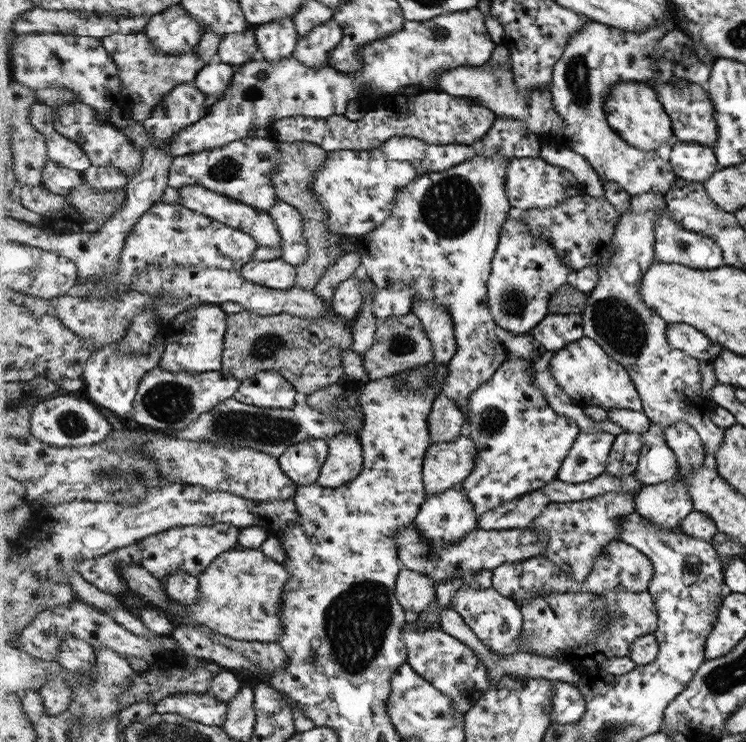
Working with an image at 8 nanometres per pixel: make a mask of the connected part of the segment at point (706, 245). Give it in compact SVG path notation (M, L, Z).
M668 210L665 211L662 217L656 220L655 236L655 260L658 260L658 262L682 264L695 270L713 270L714 268L721 268L726 265L722 249L714 239L678 226L678 224L671 220Z

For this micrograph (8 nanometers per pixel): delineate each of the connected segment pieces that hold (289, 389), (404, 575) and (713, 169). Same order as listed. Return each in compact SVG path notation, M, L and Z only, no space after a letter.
M260 371L243 380L235 397L264 409L292 409L299 394L280 371Z
M403 567L395 585L395 597L404 611L436 611L435 590L434 581L428 575Z
M678 141L673 146L669 164L676 176L694 183L708 181L719 169L714 149L696 142Z

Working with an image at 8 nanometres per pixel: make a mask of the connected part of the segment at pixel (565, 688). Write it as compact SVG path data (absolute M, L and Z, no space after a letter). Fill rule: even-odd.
M561 681L555 684L552 698L552 724L570 724L579 721L586 712L586 699L583 692L574 684Z

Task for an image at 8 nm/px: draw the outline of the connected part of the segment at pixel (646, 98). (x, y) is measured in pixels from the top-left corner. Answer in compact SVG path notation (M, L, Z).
M618 81L608 91L604 101L604 110L607 112L607 121L610 126L632 147L638 150L657 150L662 142L674 135L674 128L670 126L671 115L662 110L656 92L650 85L638 84L638 81Z

